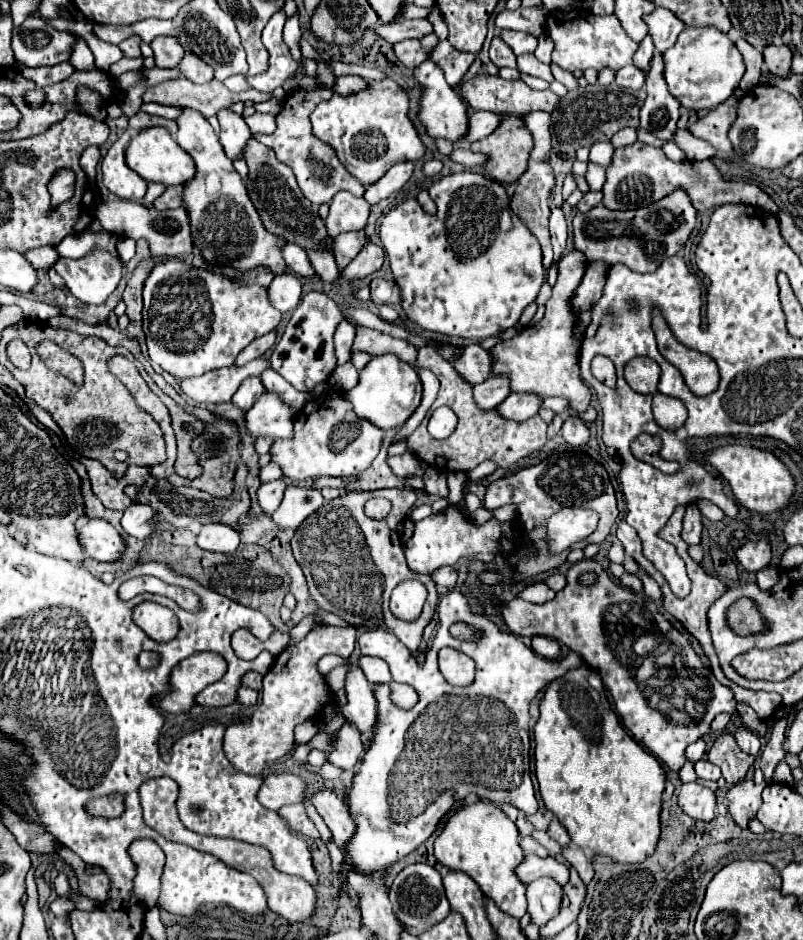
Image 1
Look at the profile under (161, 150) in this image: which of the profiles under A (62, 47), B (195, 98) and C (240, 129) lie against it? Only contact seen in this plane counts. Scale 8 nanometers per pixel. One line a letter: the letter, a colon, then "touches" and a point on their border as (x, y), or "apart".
A: apart
B: apart
C: apart

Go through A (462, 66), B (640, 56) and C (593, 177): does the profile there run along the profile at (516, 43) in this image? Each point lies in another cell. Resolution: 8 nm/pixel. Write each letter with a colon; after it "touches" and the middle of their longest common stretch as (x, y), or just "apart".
A: apart
B: apart
C: apart

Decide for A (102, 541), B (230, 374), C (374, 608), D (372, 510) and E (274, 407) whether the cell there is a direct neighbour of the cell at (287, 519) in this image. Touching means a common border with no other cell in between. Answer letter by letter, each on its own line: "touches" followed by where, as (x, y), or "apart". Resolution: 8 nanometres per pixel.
A: apart
B: apart
C: touches (311, 515)
D: apart
E: apart

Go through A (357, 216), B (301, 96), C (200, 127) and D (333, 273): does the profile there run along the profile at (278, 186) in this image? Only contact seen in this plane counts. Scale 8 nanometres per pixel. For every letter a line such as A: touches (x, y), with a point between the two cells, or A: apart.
A: touches (326, 230)
B: touches (288, 167)
C: touches (259, 215)
D: touches (321, 250)

